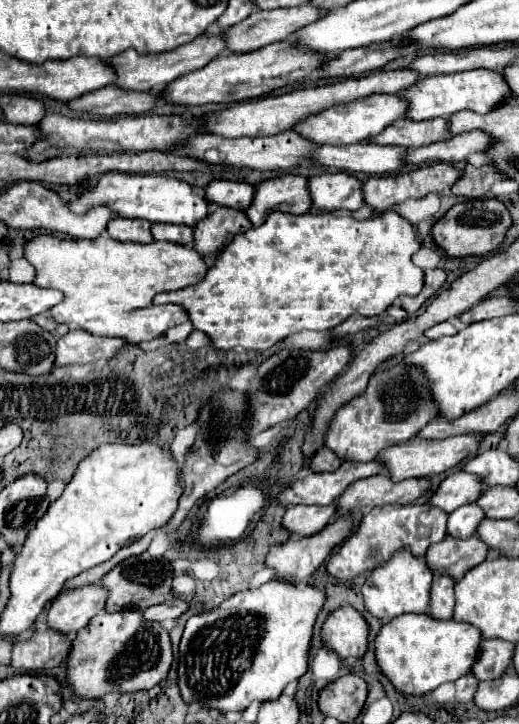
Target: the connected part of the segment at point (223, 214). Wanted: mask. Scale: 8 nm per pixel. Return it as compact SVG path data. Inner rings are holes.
M218 207L212 217L206 217L204 221L200 221L200 225L194 227L194 249L204 255L218 253L230 237L244 233L250 227L252 223L244 211Z

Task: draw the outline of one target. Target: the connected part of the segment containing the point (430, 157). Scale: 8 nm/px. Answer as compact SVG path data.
M468 131L450 137L448 141L432 143L426 147L410 149L408 163L420 165L420 163L462 163L470 153L486 153L494 145L494 139L484 131Z

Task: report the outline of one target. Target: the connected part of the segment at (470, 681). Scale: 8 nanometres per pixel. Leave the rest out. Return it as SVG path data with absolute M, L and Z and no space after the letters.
M468 673L468 675L460 677L454 685L456 685L456 703L468 703L468 701L472 701L472 693L476 691L478 681L476 681L476 677L472 677L472 673Z

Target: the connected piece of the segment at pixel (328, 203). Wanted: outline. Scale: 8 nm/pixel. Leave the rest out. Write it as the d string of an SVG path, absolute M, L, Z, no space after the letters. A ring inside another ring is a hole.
M338 171L338 173L322 173L322 175L314 175L308 179L310 181L310 193L312 193L312 201L316 207L324 207L326 211L358 211L360 207L366 205L364 195L362 195L362 181L356 179L350 173Z

